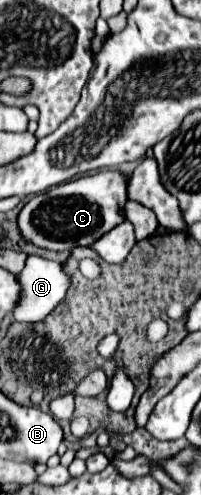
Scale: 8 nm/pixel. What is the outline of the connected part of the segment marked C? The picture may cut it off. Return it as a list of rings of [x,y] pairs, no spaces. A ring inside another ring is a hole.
[[[98,172],[30,198],[30,202],[20,210],[16,222],[28,244],[54,252],[66,252],[76,246],[92,246],[96,238],[120,224],[124,220],[120,210],[126,200],[126,176],[120,172]]]

